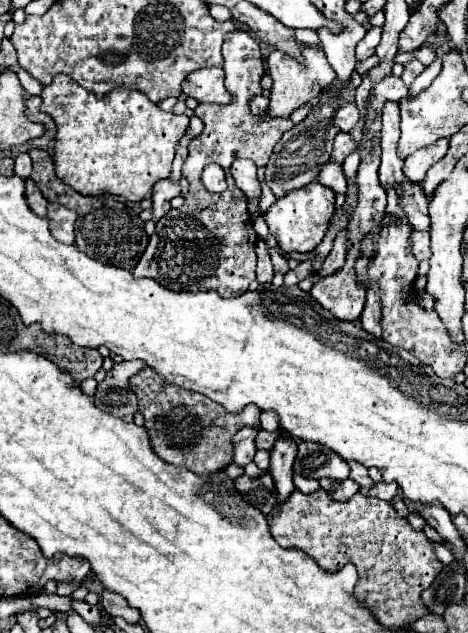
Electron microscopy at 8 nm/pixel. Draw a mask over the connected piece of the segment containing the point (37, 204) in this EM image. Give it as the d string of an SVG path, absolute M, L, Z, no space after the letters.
M26 178L26 194L28 194L28 204L32 206L32 210L36 210L36 214L40 214L40 216L46 216L48 200L42 196L40 188L36 186L36 182L32 182L32 178Z

